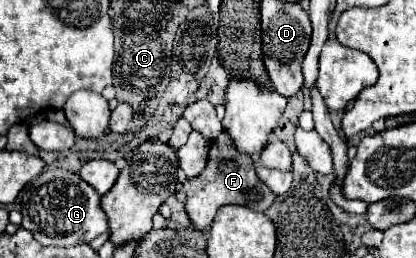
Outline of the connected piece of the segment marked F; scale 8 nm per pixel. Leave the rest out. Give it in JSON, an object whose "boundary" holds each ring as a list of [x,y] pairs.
{"boundary":[[[221,132],[211,142],[207,168],[203,170],[201,178],[183,182],[183,190],[187,194],[187,202],[185,202],[187,214],[189,214],[193,226],[199,232],[205,232],[211,226],[211,222],[215,218],[215,212],[221,206],[225,206],[225,204],[239,204],[239,206],[253,208],[257,212],[265,212],[275,200],[275,194],[271,194],[271,190],[263,182],[259,182],[259,178],[255,174],[253,160],[251,158],[243,158],[243,154],[239,154],[235,150],[231,138],[225,132]]]}

